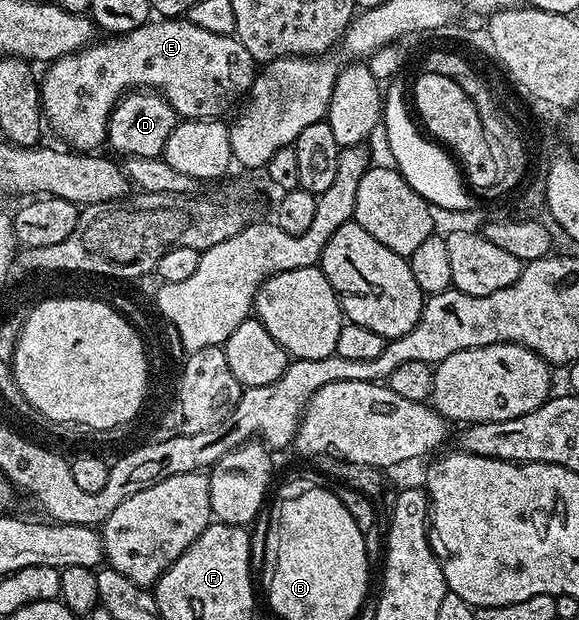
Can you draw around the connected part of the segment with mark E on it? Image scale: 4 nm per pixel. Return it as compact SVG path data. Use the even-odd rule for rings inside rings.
M183 17L150 20L142 28L129 34L109 37L108 42L93 41L92 45L70 56L57 58L39 79L40 109L47 125L61 138L65 147L76 152L96 152L105 145L108 136L108 118L126 92L137 88L161 94L176 109L181 119L220 118L247 95L252 81L258 77L258 63L242 48L235 36L218 36L205 32L198 24L190 24Z

